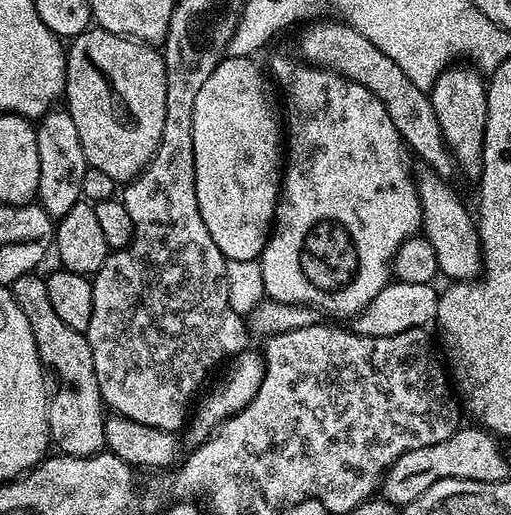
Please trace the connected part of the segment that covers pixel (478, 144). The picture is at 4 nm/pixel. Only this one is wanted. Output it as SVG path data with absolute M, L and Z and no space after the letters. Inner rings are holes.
M452 64L443 71L430 91L433 112L441 124L441 136L453 156L456 167L478 179L483 173L483 145L485 144L485 120L487 119L487 88L485 78L471 64Z

